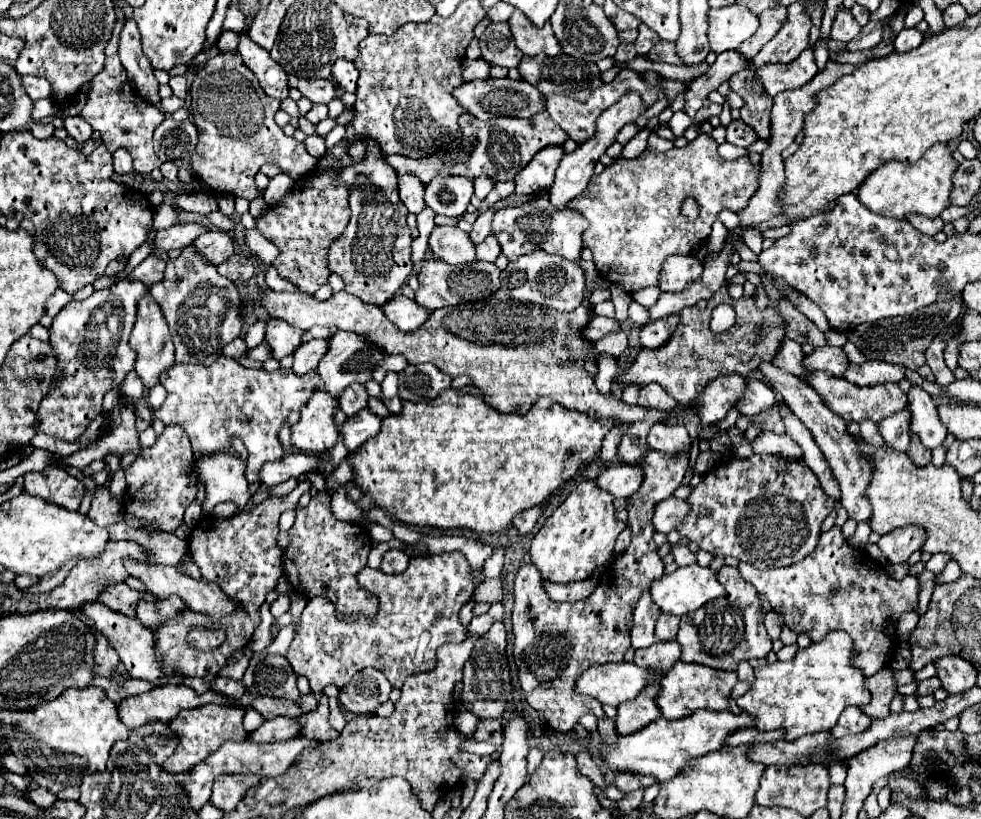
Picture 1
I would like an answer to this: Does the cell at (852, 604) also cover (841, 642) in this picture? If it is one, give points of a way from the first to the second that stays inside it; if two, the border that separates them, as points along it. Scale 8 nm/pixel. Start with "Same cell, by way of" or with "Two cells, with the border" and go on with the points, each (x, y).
Two cells, with the border (812, 642), (821, 642), (828, 635), (828, 632), (832, 630), (847, 632), (854, 641), (854, 666), (862, 670), (865, 677)

